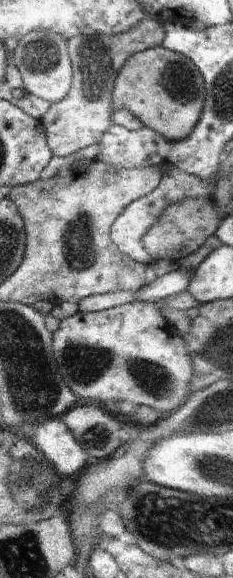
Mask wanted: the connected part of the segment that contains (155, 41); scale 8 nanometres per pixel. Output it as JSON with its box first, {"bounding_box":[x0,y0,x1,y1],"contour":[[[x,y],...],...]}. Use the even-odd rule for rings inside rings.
{"bounding_box":[41,17,164,158],"contour":[[[150,17],[128,33],[80,35],[67,42],[73,72],[70,92],[62,100],[51,103],[41,120],[53,156],[66,158],[90,144],[100,142],[105,130],[112,124],[112,94],[118,73],[133,54],[164,45],[164,38],[163,21]]]}

